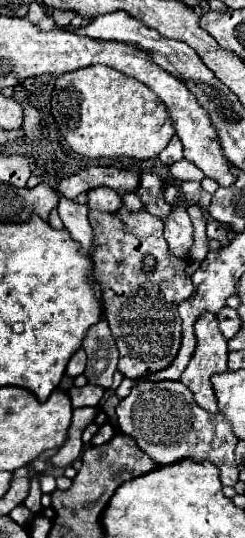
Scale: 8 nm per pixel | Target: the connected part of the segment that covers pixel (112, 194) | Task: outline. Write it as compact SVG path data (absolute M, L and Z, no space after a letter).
M96 187L96 191L88 191L88 207L96 211L118 211L122 207L122 199L116 191L108 191L106 187Z

